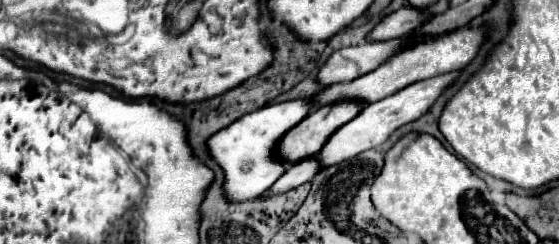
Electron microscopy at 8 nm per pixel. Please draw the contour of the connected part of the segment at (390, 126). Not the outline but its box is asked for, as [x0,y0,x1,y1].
[319,72,461,166]

